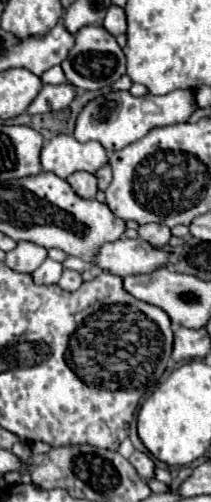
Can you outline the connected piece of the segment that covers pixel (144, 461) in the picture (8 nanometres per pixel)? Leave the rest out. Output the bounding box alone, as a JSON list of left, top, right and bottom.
[128,450,154,480]

